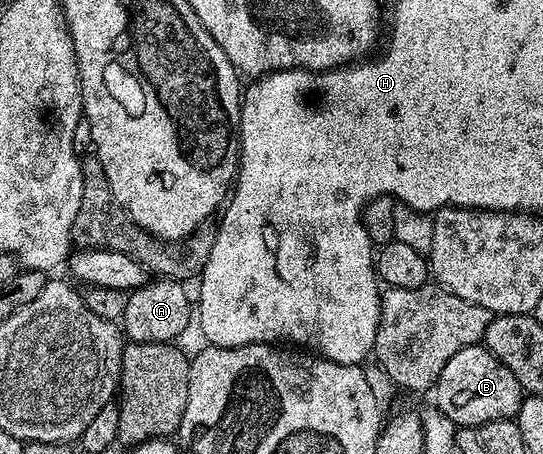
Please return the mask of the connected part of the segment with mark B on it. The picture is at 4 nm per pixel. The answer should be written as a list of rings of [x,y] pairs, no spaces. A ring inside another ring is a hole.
[[[482,343],[457,350],[457,354],[445,362],[445,370],[441,370],[437,378],[433,395],[434,407],[445,414],[445,418],[452,420],[459,428],[476,430],[485,422],[516,419],[525,399],[521,382],[513,378],[513,370],[502,364]]]

